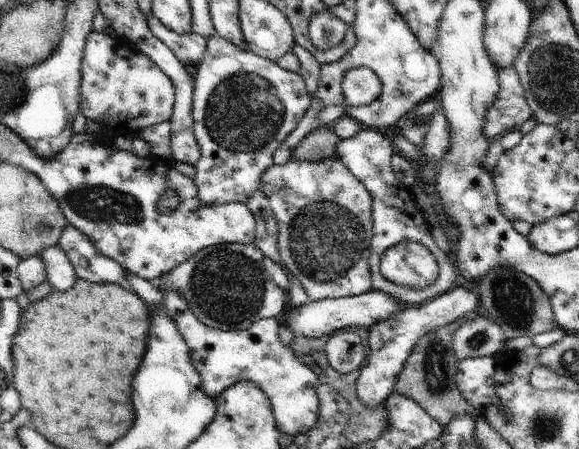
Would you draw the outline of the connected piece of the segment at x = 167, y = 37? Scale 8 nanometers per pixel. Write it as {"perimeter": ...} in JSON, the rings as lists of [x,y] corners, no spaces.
{"perimeter":[[[154,15],[147,18],[149,31],[159,38],[165,45],[168,45],[171,52],[184,65],[196,65],[201,61],[207,47],[207,38],[198,33],[184,33],[168,30]]]}

